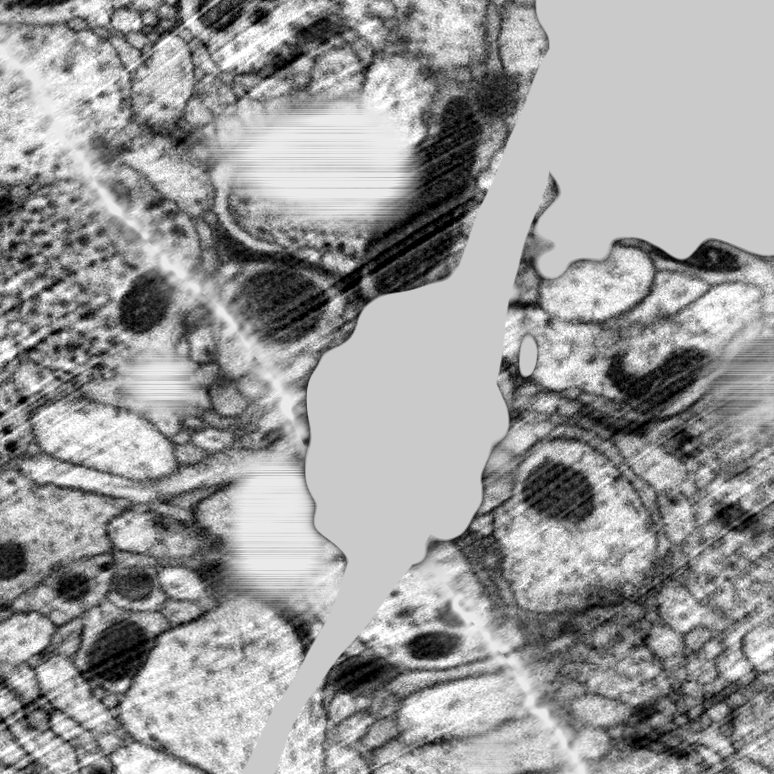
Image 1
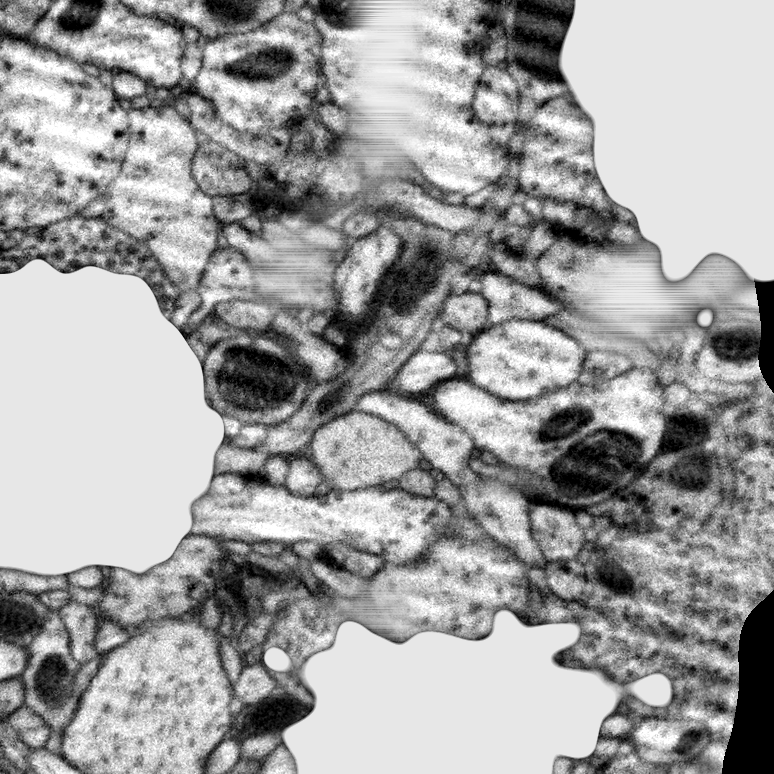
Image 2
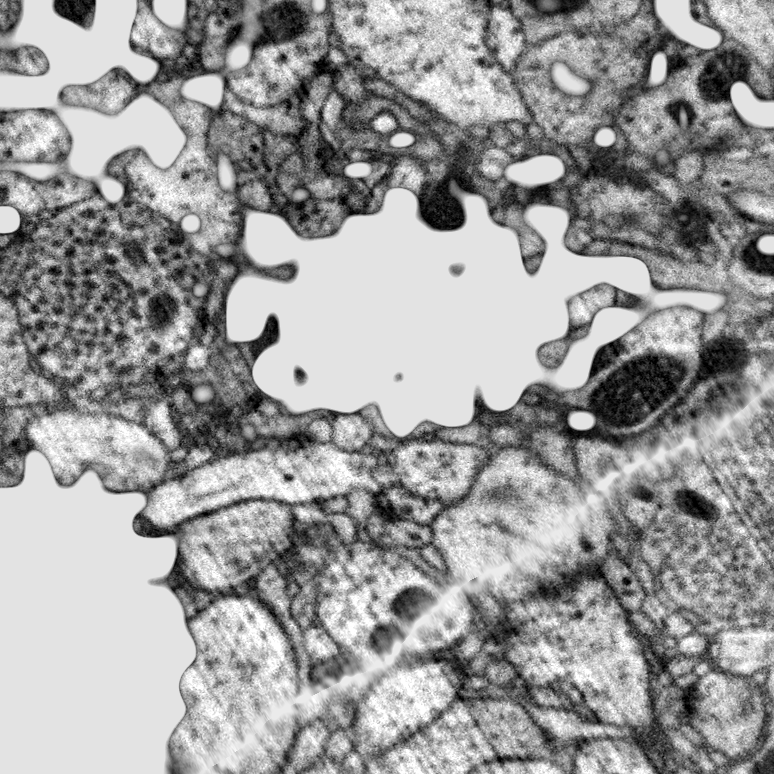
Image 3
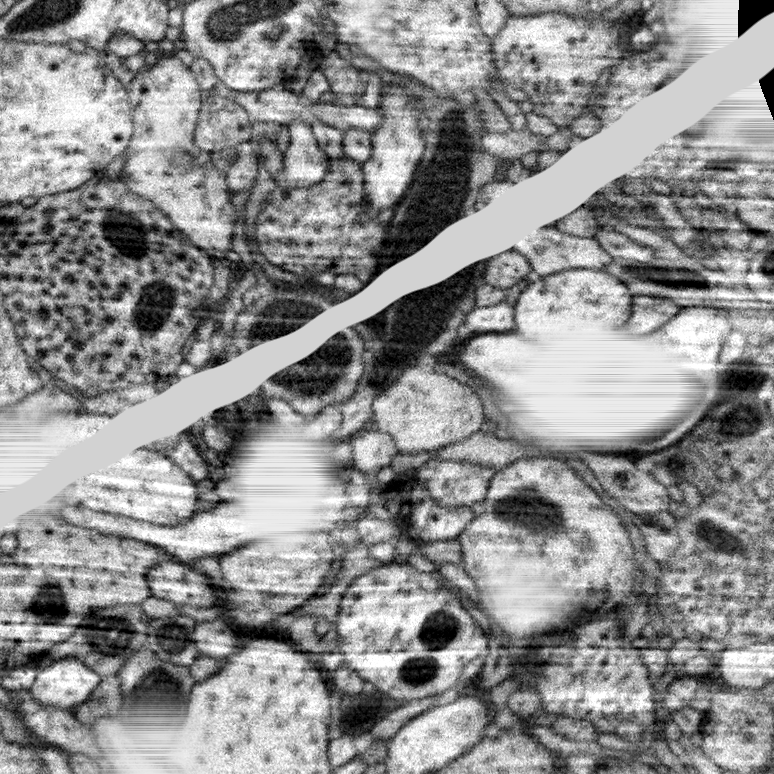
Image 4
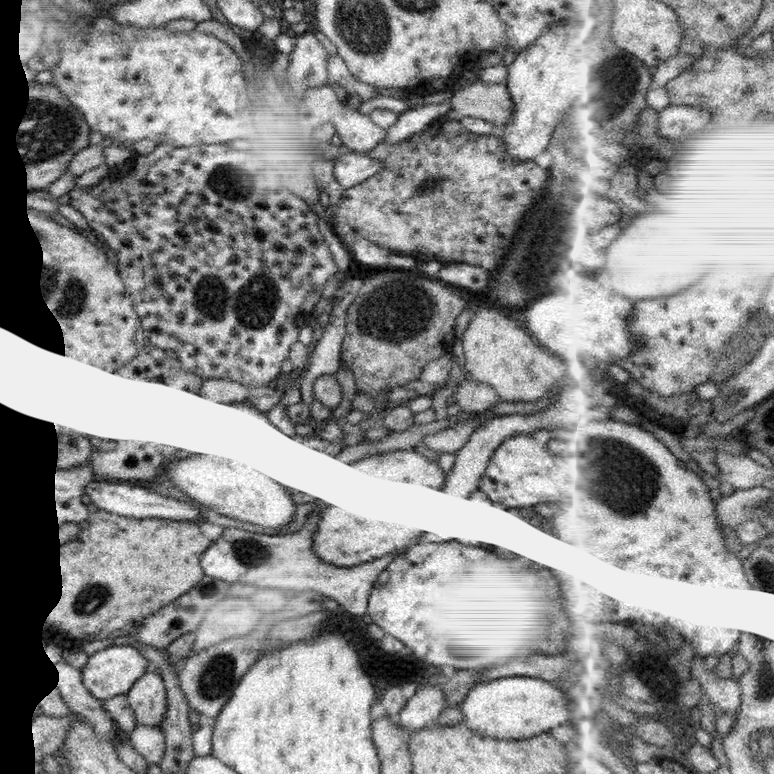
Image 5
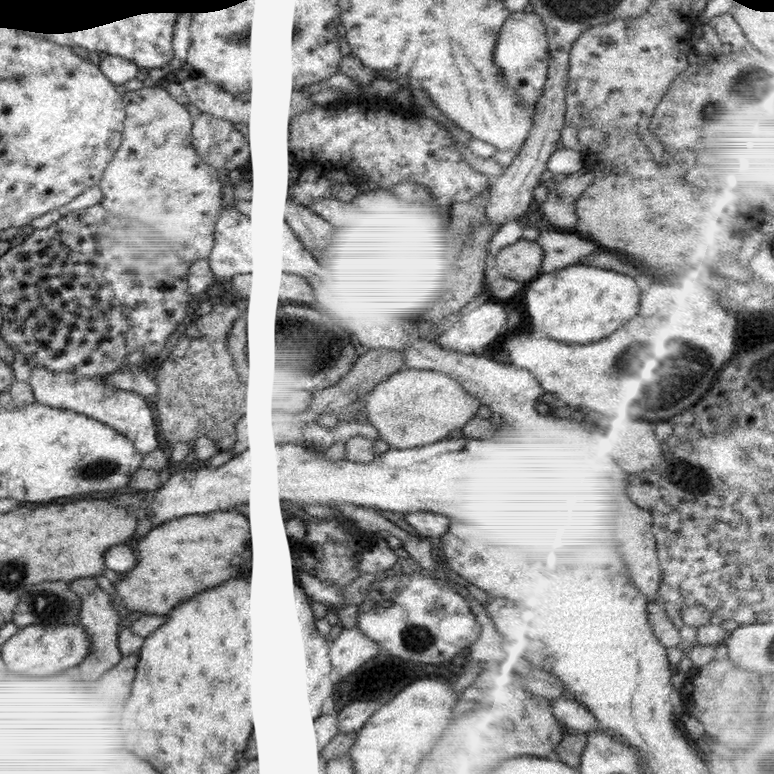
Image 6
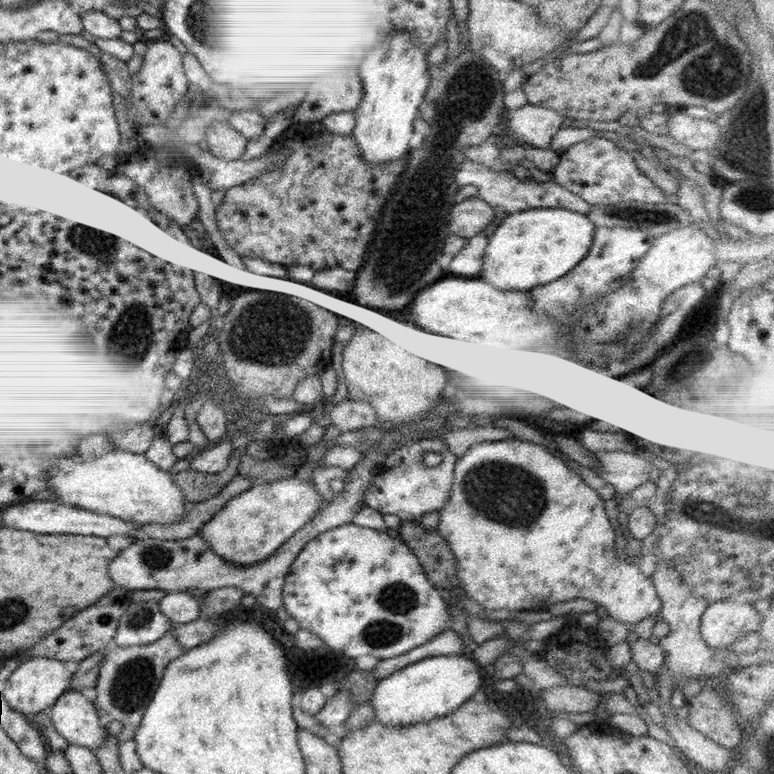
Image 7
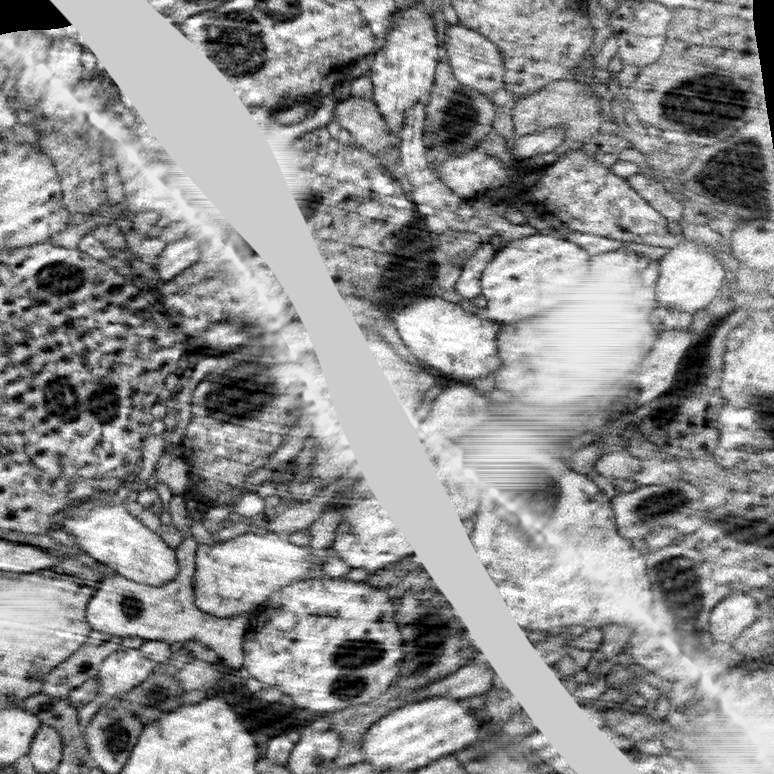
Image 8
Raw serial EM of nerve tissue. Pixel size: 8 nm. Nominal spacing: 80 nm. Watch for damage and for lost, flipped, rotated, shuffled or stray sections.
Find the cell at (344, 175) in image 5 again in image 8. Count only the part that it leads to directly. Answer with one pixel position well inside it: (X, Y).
(175, 258)

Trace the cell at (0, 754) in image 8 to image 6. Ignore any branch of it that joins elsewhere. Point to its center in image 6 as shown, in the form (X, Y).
(37, 652)

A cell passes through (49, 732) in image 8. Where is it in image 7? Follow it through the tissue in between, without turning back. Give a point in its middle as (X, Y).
(76, 720)

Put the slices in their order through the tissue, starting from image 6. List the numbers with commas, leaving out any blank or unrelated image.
6, 2, 3, 4, 1, 7, 5, 8

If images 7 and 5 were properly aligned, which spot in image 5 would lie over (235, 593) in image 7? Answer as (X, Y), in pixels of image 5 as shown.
(324, 595)

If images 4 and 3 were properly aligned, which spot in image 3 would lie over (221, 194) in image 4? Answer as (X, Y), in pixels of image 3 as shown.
(228, 204)

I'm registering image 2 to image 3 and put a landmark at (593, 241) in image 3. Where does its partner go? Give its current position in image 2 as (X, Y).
(566, 310)

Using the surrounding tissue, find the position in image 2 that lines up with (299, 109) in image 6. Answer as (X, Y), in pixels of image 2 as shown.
(266, 141)

